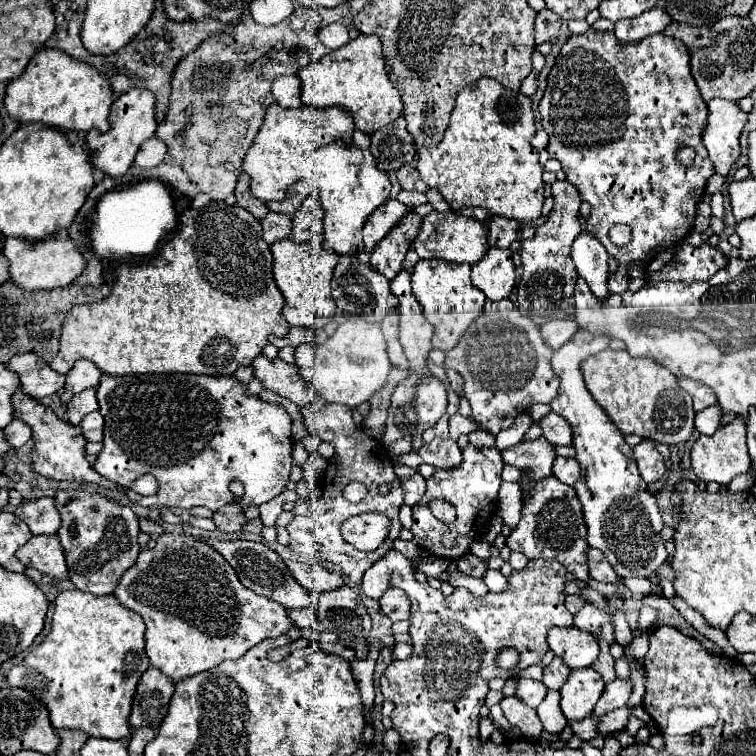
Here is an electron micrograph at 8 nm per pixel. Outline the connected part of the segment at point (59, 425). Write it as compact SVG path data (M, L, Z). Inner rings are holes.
M15 392L13 400L11 400L14 408L14 418L22 420L25 424L31 426L33 430L33 438L35 438L35 448L33 448L33 470L47 476L47 478L57 478L57 480L77 480L77 482L95 482L101 484L105 488L112 488L125 493L122 488L115 486L113 482L107 482L103 476L99 476L93 466L87 462L85 458L85 444L87 440L81 434L79 426L61 422L51 408L41 406L37 400L33 400L31 396L23 394L23 392Z

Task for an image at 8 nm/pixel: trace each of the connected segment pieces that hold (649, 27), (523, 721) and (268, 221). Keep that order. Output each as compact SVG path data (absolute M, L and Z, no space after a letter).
M655 6L647 12L643 12L643 16L615 22L615 36L621 42L637 42L651 34L663 32L669 22L671 22L671 18L665 14L665 10Z
M509 696L509 698L503 698L501 702L501 708L503 708L503 714L505 718L517 726L523 734L527 734L529 738L537 740L541 730L543 730L543 724L539 724L539 716L533 708L525 706L517 696Z
M269 212L263 220L263 240L267 244L273 244L277 240L283 240L289 236L291 232L291 218L289 216L283 216L283 214L277 214L277 212Z

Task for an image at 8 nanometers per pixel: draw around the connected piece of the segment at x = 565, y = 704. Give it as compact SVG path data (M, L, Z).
M573 668L561 688L561 710L569 722L581 720L595 708L605 688L603 678L593 668Z

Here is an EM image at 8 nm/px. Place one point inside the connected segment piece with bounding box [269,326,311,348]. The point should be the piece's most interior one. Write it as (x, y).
(299, 335)

